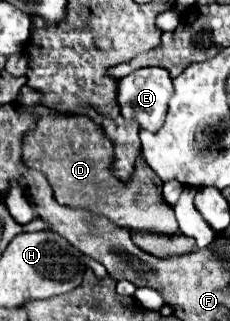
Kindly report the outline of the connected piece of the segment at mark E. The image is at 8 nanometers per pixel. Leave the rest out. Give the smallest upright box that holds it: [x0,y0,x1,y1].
[119,67,173,131]

